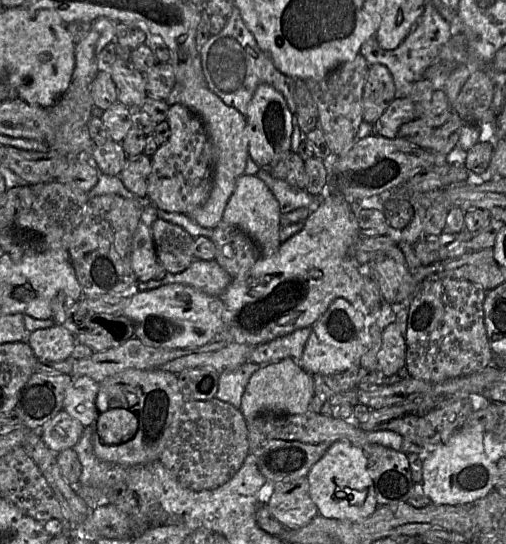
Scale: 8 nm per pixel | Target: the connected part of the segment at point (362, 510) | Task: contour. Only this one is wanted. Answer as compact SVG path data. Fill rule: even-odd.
M334 442L311 468L307 476L310 495L318 514L337 520L360 521L371 516L379 507L365 451L349 442Z

